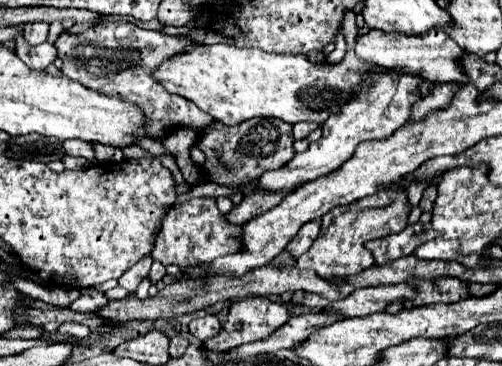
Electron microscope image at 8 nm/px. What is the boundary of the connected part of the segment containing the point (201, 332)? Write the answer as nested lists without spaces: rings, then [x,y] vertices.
[[[209,314],[209,316],[201,316],[201,318],[195,318],[189,322],[189,332],[199,338],[199,340],[207,340],[211,336],[217,336],[217,332],[221,330],[221,324],[219,320]]]

